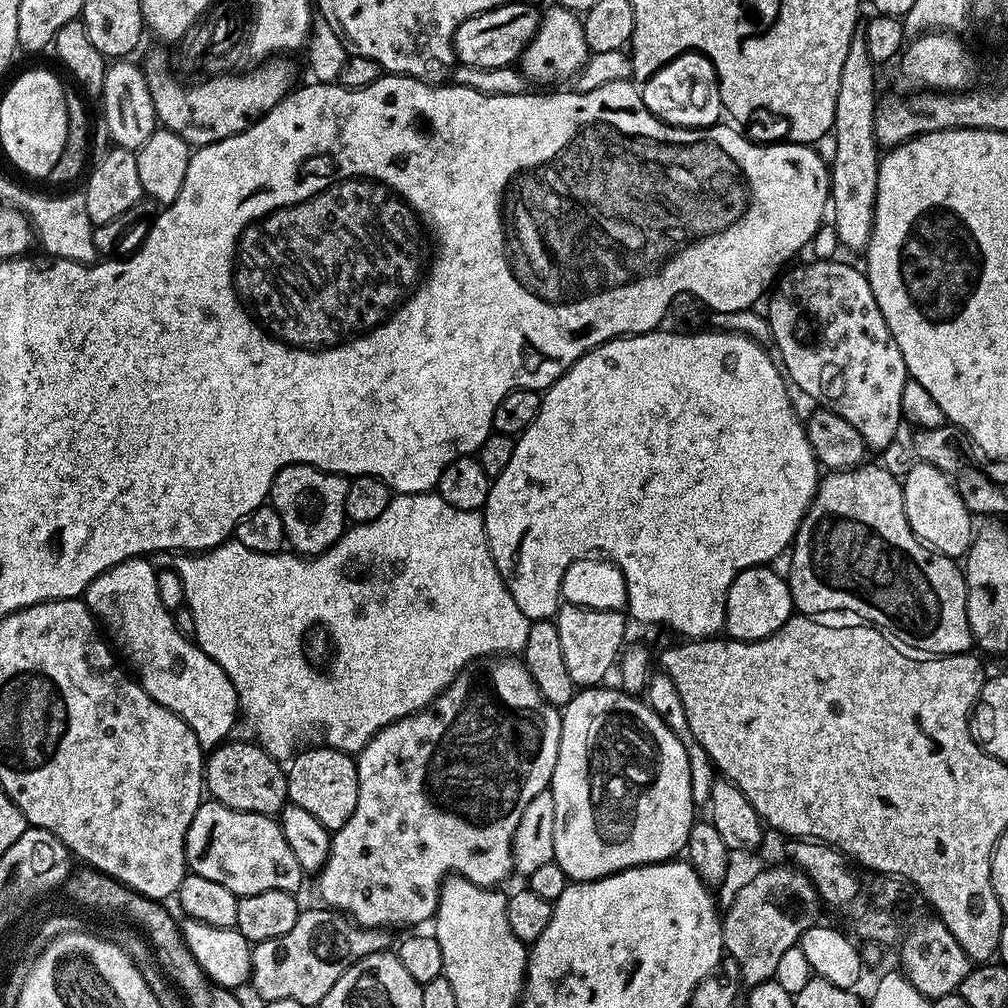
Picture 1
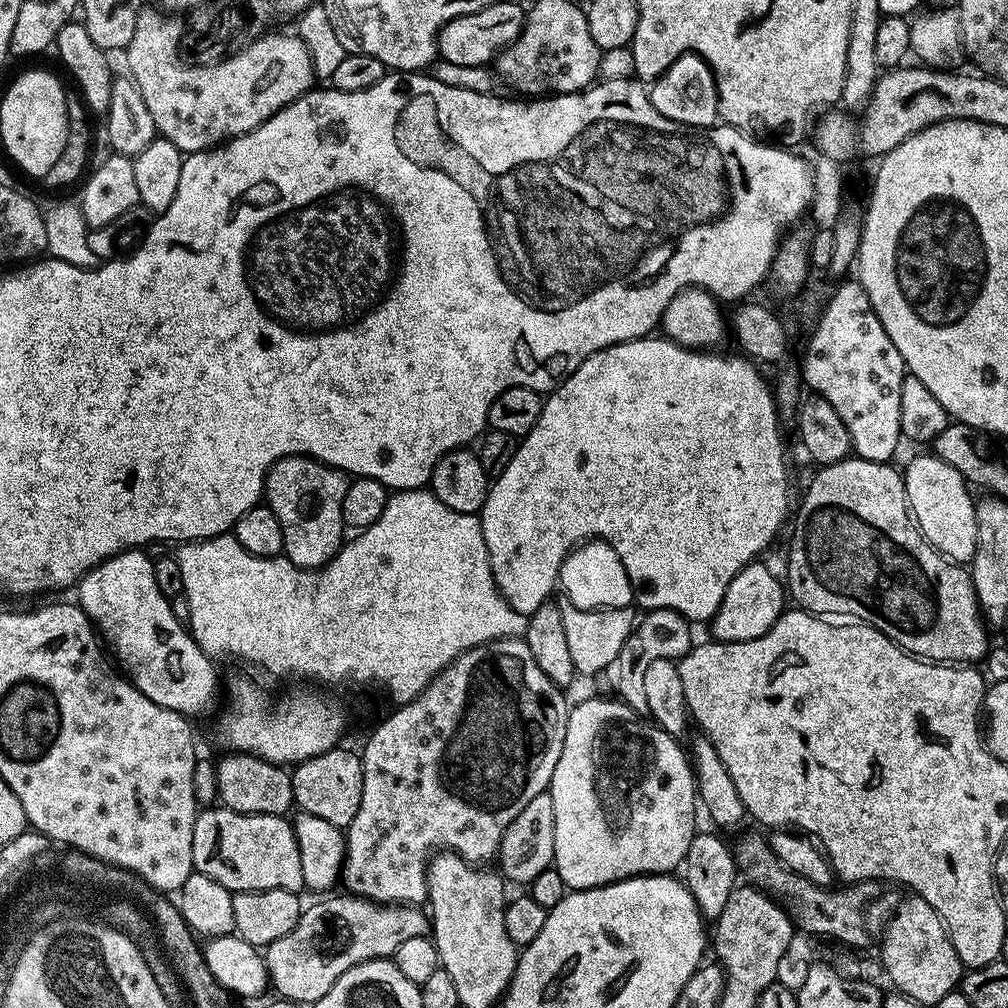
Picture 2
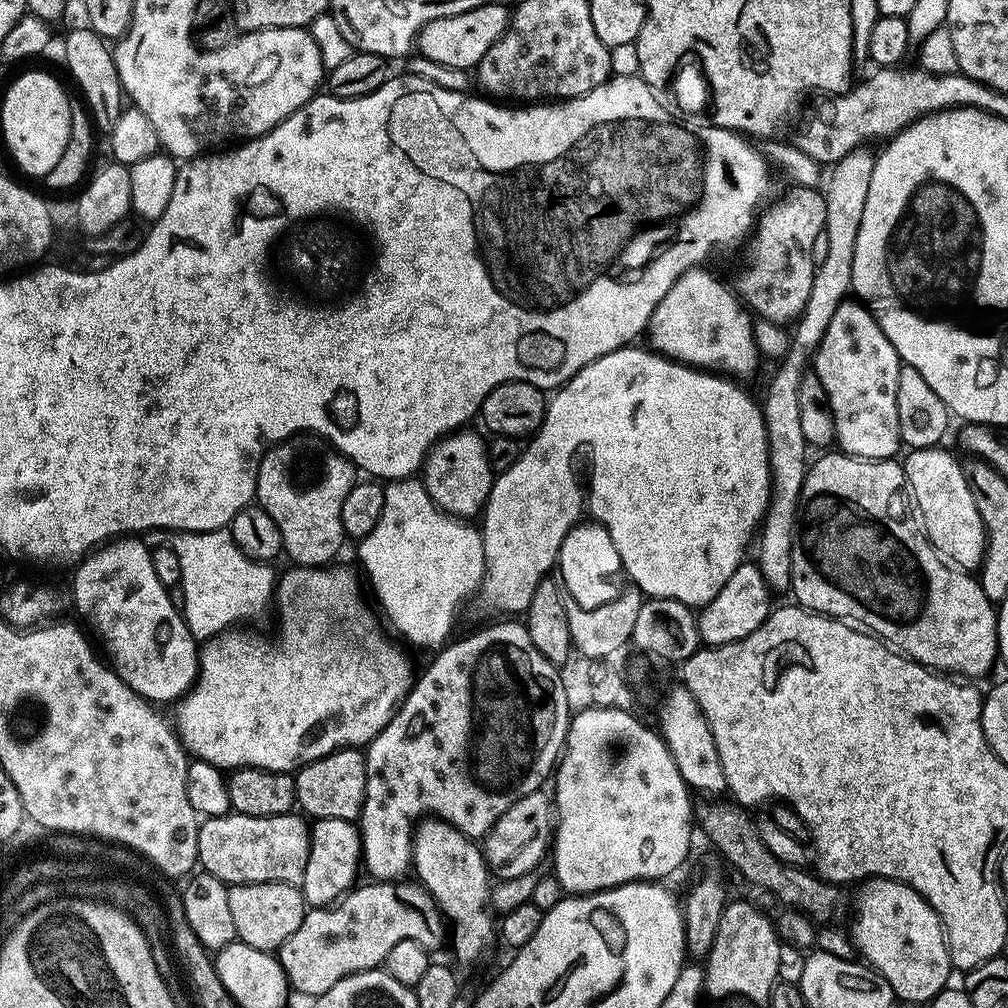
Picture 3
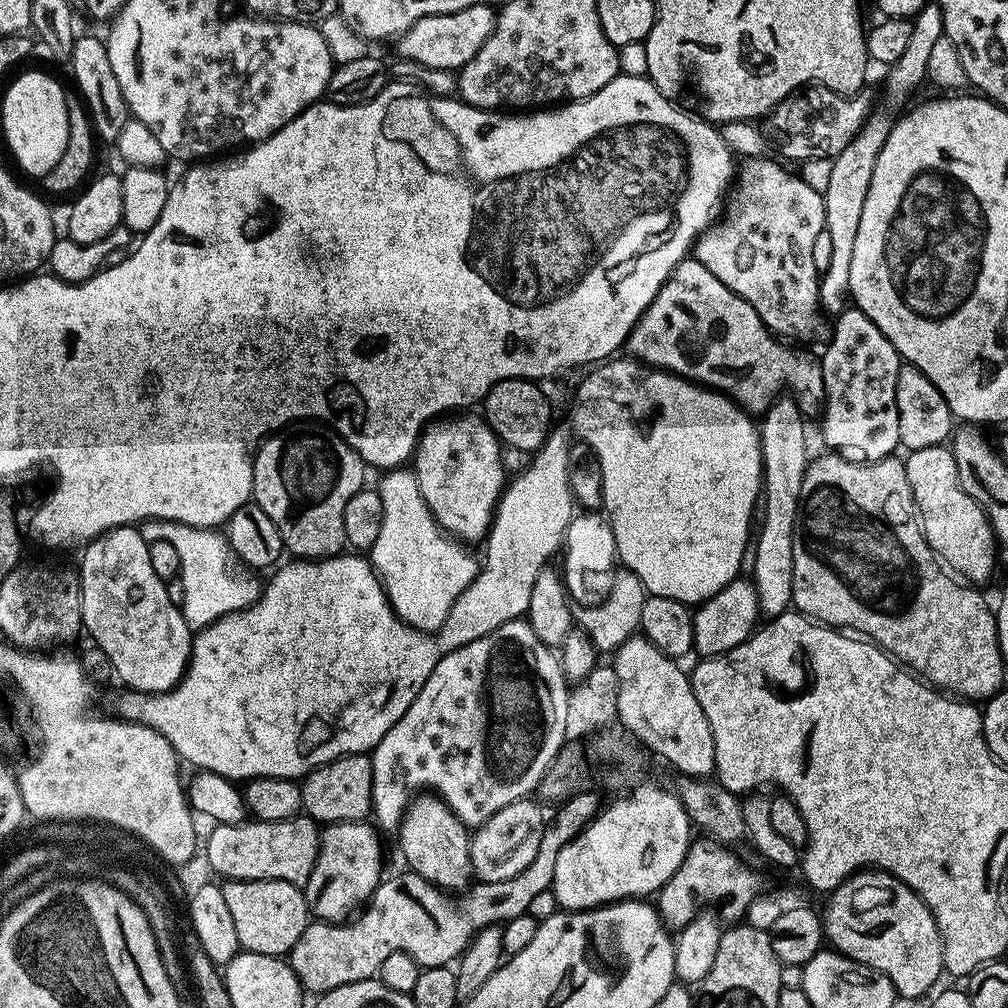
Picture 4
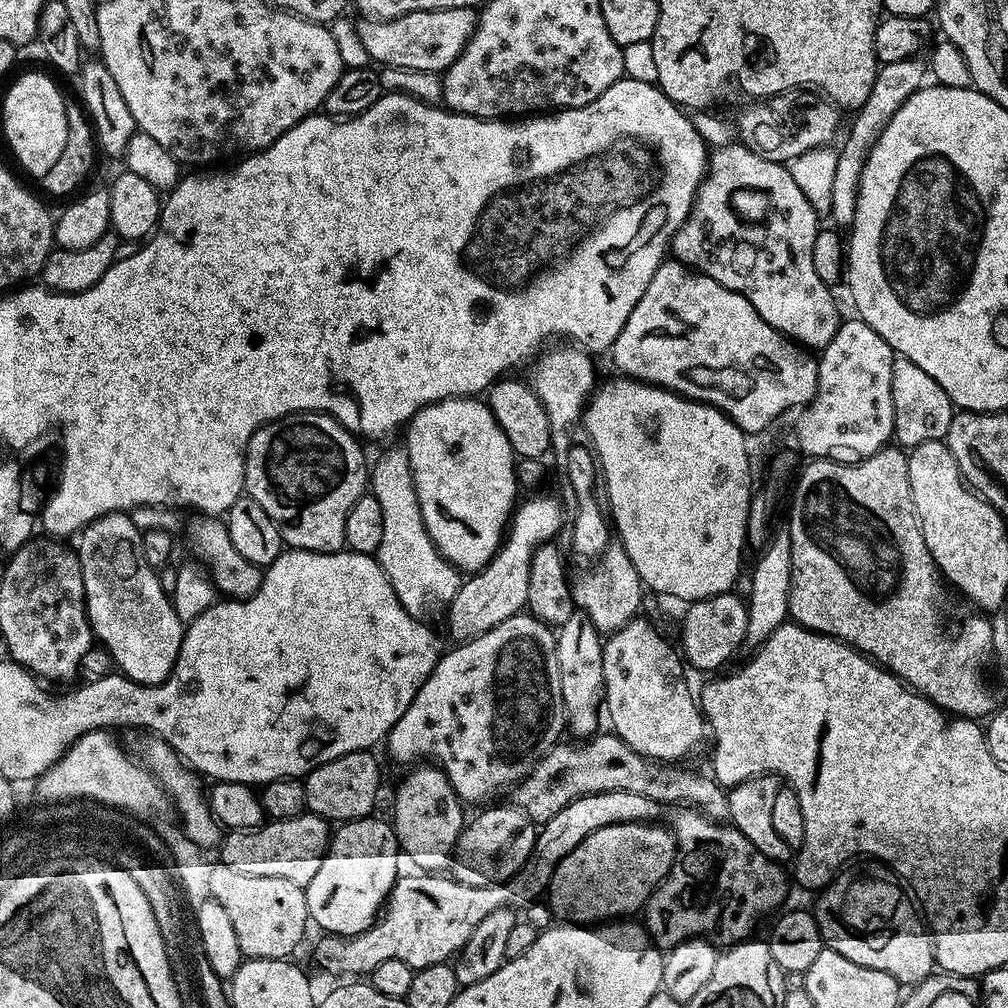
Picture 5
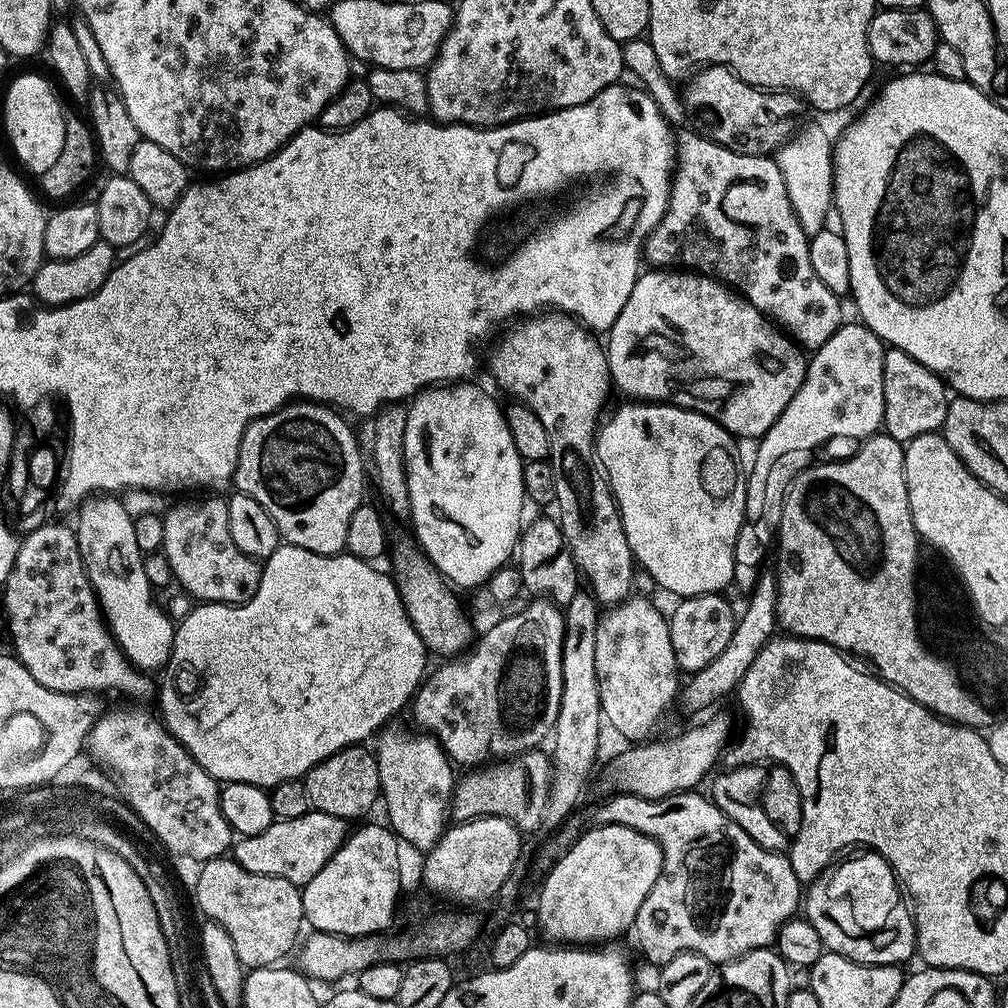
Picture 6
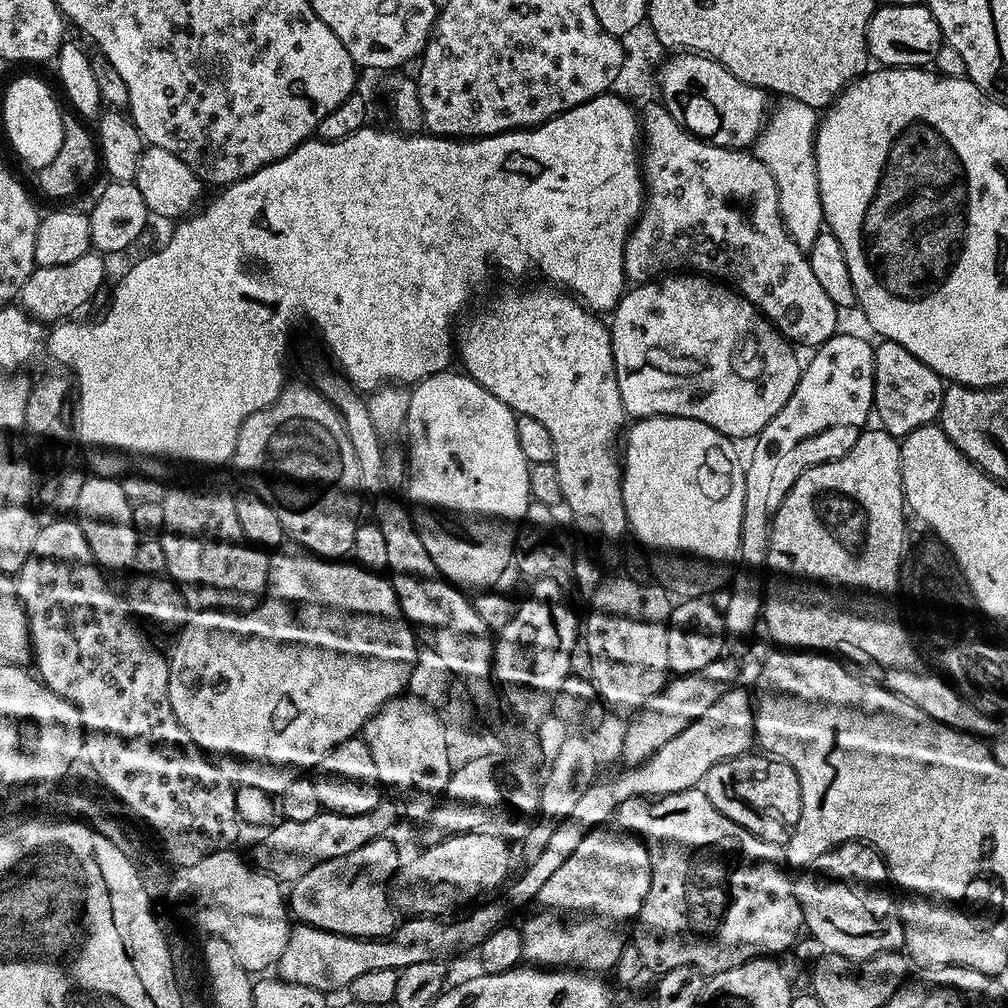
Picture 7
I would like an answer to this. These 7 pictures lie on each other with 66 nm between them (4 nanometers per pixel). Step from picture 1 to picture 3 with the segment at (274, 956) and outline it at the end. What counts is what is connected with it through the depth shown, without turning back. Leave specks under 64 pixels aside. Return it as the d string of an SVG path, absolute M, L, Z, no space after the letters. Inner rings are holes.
M416 882L367 883L353 887L352 891L341 896L334 906L308 908L304 913L302 926L298 926L298 930L278 949L280 966L293 993L301 992L309 998L326 994L330 986L350 974L381 967L386 954L390 954L390 950L394 950L394 946L398 946L398 942L403 940L413 940L426 949L435 949L438 909L432 901L432 895L423 886Z

